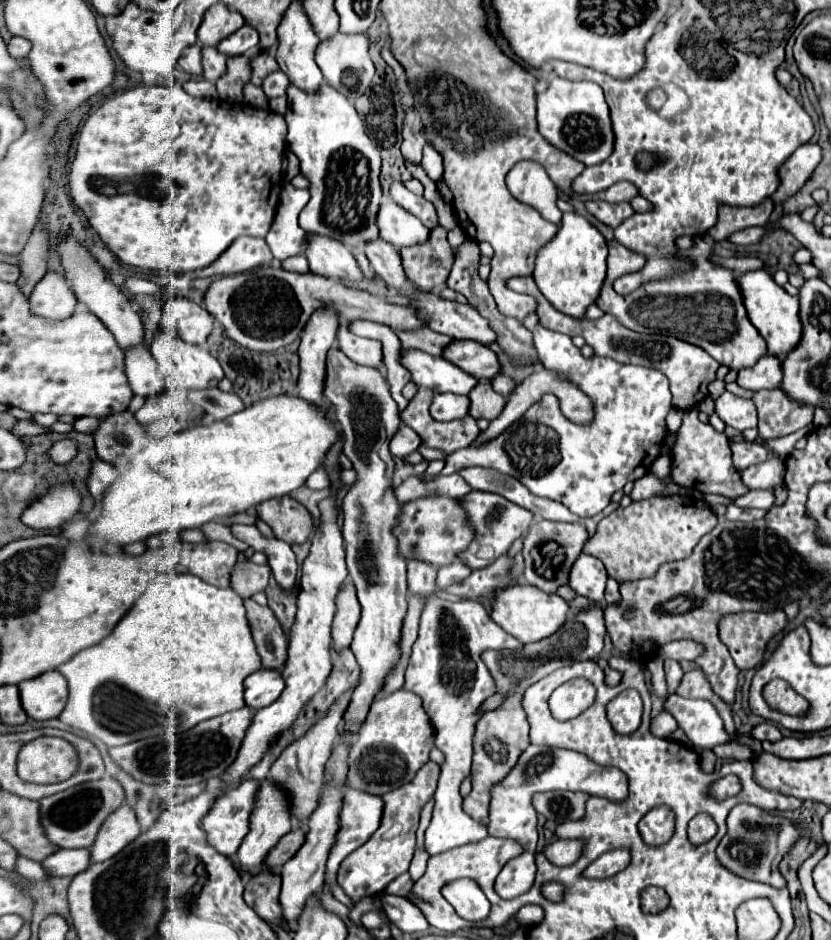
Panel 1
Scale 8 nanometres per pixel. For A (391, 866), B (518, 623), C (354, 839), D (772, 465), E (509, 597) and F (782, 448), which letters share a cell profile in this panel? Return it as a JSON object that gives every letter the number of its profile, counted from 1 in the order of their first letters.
{"A":1,"B":2,"C":3,"D":4,"E":2,"F":5}

